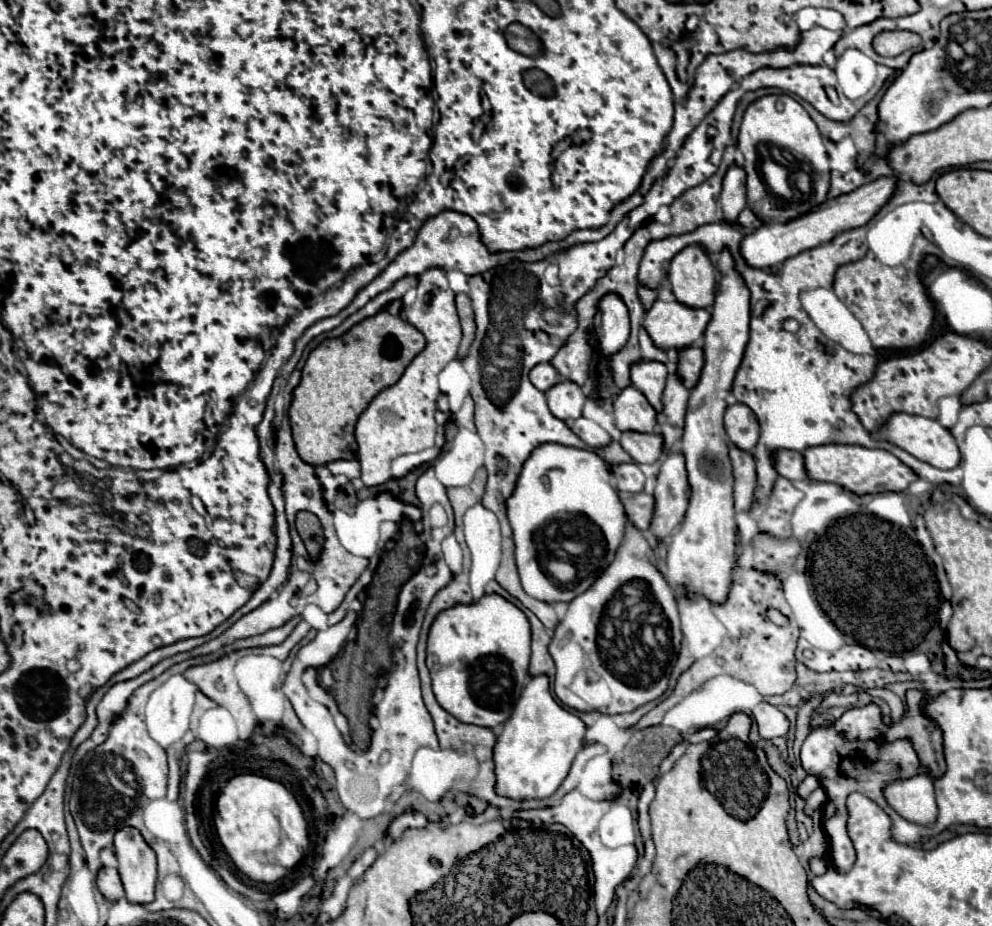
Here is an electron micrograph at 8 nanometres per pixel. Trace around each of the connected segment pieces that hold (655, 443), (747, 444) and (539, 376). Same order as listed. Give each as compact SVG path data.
M623 431L619 443L633 457L633 461L637 461L637 463L655 463L661 455L663 437L657 435L657 433Z
M743 403L729 405L725 411L725 431L731 443L743 451L751 451L759 439L759 423L755 413Z
M539 363L529 371L529 379L539 391L547 391L559 381L559 373L553 369L551 363Z

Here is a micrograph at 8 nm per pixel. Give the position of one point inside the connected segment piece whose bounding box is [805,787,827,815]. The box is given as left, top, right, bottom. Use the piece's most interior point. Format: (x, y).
(818, 797)

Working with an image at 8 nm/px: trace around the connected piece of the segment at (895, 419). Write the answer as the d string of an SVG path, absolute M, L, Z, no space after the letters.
M893 413L879 429L879 439L889 441L905 451L909 451L913 457L937 467L937 469L953 469L959 465L961 457L959 457L959 449L957 443L953 439L953 435L939 425L937 419L927 419L927 417L919 417L919 415L909 415L909 413Z

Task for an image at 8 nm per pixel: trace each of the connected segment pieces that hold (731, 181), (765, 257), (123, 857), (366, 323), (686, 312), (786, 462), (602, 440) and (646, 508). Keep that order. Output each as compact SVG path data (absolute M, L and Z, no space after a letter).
M731 165L725 179L723 179L723 191L721 191L721 207L723 207L723 217L727 221L733 221L741 209L747 205L747 189L745 189L745 179L743 167L741 165Z
M879 177L879 179L871 181L871 183L861 185L853 193L839 195L835 199L823 201L819 207L813 207L807 215L801 215L801 217L797 217L793 221L761 225L759 229L755 229L753 233L749 233L743 239L741 253L743 253L743 257L747 259L747 263L751 267L757 267L757 269L777 267L785 259L795 257L795 255L799 255L803 251L809 251L809 249L813 249L813 247L817 247L821 243L827 243L833 237L837 237L839 233L843 233L843 231L851 231L855 227L867 225L867 221L883 207L883 203L887 203L893 189L895 189L895 177Z
M123 827L115 833L113 851L119 861L119 875L125 887L125 897L131 903L153 901L157 881L157 857L139 829Z
M379 311L351 327L345 335L325 339L303 367L301 383L293 393L289 419L299 457L311 465L337 459L355 459L355 423L371 399L399 381L405 367L425 347L425 337L411 323L389 311Z
M655 299L653 307L645 315L643 327L657 347L683 349L687 345L693 345L703 335L709 319L709 309L683 307L683 303L675 299Z
M775 451L775 455L771 455L771 459L773 459L773 465L775 465L775 471L781 477L807 479L801 453L797 453L797 451Z
M587 417L575 419L573 425L571 425L571 431L573 431L579 439L583 439L589 447L593 447L593 449L603 447L603 445L607 445L607 443L611 441L609 435L607 435L607 431L601 429L595 421L591 421L591 419L587 419Z
M641 491L639 495L633 495L631 499L623 499L627 519L637 525L641 531L647 531L651 527L651 515L655 513L655 499L651 493Z

